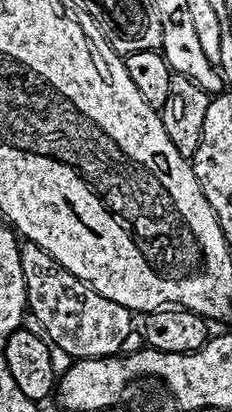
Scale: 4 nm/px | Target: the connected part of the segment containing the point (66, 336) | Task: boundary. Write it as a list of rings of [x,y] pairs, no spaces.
[[[24,241],[20,246],[20,258],[22,259],[22,279],[26,283],[26,299],[28,300],[27,312],[36,316],[36,321],[41,325],[43,336],[57,350],[69,353],[69,358],[81,357],[115,357],[125,348],[128,336],[132,333],[133,310],[122,307],[110,299],[106,299],[94,287],[90,287],[82,279],[78,279],[62,263],[58,263],[42,247],[38,247],[33,241]]]

